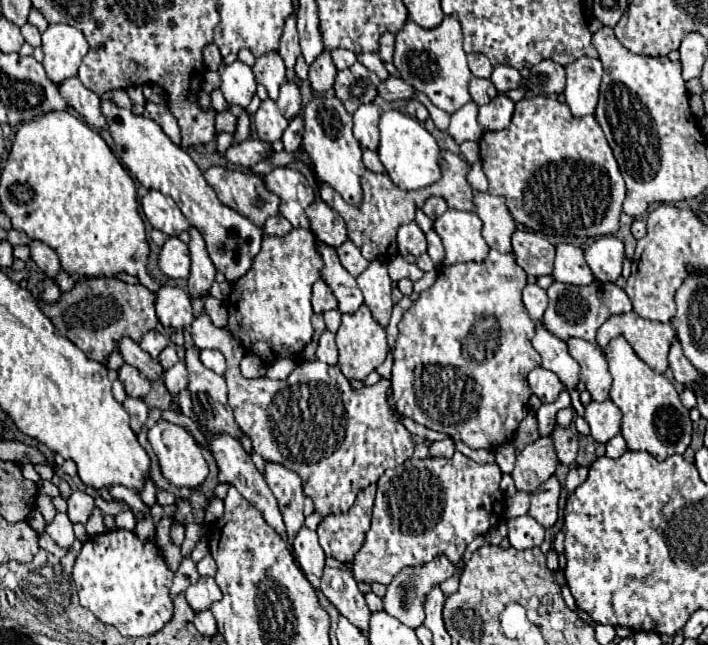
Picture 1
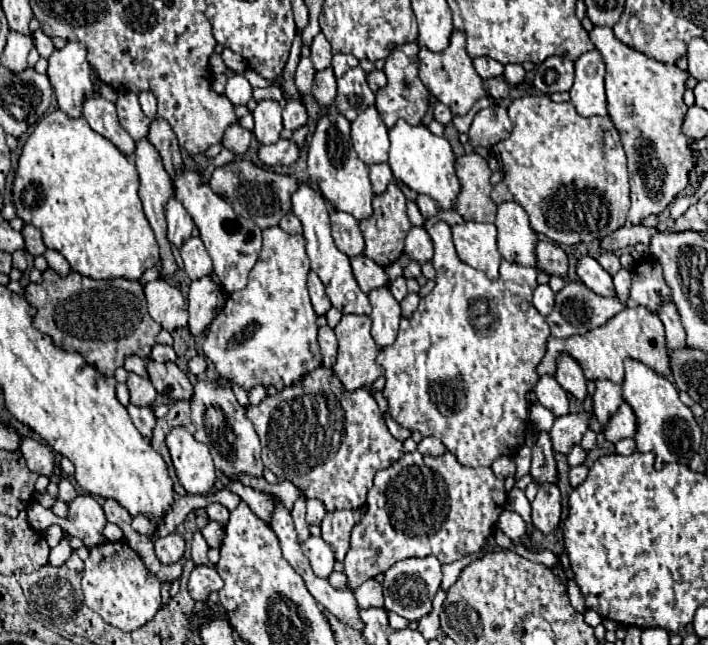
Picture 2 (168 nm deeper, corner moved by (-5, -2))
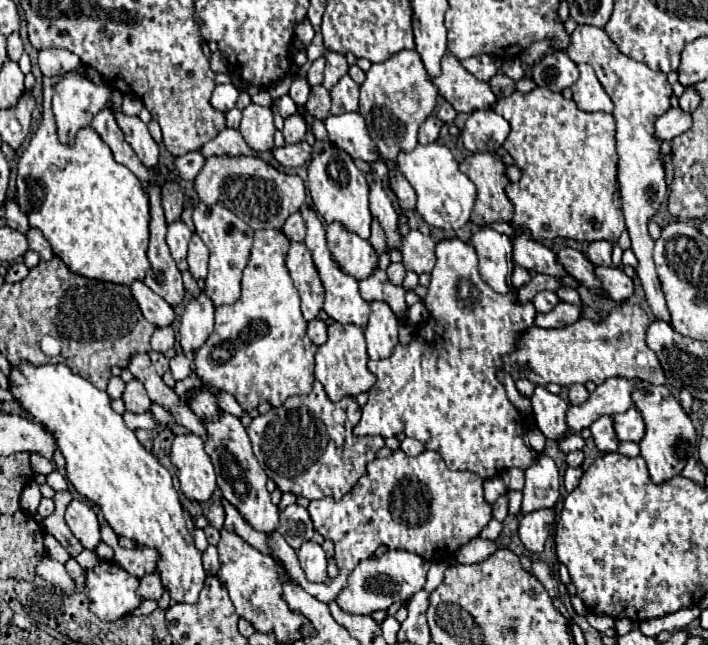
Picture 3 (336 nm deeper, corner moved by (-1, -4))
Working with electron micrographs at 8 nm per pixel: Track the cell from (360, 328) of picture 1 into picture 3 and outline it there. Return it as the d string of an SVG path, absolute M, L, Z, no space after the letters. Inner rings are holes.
M333 323L329 325L327 341L317 347L315 353L315 379L323 383L327 397L335 403L343 397L357 397L359 393L365 393L373 387L375 377L367 369L367 347L365 347L365 335L363 329L357 325L343 325Z

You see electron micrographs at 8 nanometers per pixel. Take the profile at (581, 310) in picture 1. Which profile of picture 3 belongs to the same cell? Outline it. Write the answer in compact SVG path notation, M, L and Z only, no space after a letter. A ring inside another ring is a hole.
M559 303L553 311L549 313L537 313L535 315L535 325L543 329L553 329L553 327L565 327L575 323L581 317L581 307L569 305L569 303Z

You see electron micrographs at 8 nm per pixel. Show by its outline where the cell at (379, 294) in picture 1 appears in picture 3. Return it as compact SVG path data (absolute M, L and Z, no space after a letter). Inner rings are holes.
M373 301L369 323L365 327L365 341L367 341L369 359L379 361L379 359L385 359L393 353L393 349L399 343L397 327L399 327L397 317L389 309L389 305L385 305L383 301Z

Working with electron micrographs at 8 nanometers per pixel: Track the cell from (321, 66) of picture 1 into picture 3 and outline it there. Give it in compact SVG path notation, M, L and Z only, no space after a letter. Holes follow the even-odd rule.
M317 85L311 89L311 95L309 95L309 101L305 105L307 113L313 117L313 119L325 119L329 115L329 107L331 107L331 97L329 97L329 91L323 87L323 85Z

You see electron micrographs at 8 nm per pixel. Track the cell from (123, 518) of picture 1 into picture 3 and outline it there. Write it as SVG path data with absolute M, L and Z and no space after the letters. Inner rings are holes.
M73 499L66 509L64 519L71 533L81 541L85 549L93 551L99 545L101 541L99 521L91 505L83 503L82 500Z

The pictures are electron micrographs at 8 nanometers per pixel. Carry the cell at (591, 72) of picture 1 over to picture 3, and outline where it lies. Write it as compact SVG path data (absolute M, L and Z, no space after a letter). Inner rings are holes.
M579 63L577 67L581 71L581 77L571 87L573 101L577 103L577 107L583 109L583 111L603 111L603 113L611 113L613 111L613 103L611 103L609 95L605 93L603 85L599 83L593 67L587 65L587 63Z

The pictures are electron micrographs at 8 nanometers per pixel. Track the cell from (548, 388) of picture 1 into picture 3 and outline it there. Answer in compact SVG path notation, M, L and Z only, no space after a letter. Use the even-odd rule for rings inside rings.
M537 385L531 397L531 407L535 423L547 439L563 439L567 433L567 409L569 405L559 397L549 393L545 387Z

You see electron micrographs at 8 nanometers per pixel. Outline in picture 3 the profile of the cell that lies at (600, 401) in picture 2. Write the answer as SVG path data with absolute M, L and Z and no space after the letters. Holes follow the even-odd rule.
M603 415L597 421L593 421L593 425L589 429L591 429L593 439L595 439L595 445L597 445L597 449L601 453L613 453L613 451L617 451L619 439L615 435L613 419L609 415Z

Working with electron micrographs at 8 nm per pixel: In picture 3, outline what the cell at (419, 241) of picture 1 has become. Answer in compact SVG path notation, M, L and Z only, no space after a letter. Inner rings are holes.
M407 231L403 237L401 253L407 271L413 271L417 275L431 273L435 265L435 243L431 237L421 235L419 231Z

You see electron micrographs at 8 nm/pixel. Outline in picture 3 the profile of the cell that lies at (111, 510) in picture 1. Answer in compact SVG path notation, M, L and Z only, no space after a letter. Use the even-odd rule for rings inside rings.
M149 573L145 577L139 579L139 587L137 587L137 595L141 599L155 599L159 601L159 597L163 595L163 585L161 585L161 579L157 577L157 573Z

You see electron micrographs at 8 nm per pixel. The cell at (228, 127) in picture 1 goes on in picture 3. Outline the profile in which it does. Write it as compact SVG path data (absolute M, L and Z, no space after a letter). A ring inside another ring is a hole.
M223 129L215 139L207 141L201 149L203 157L211 155L255 155L253 149L247 147L241 133L237 129Z

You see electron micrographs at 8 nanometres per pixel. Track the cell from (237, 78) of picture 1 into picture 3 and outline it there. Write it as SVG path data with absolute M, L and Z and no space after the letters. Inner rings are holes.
M227 83L227 85L217 85L215 89L213 89L213 97L211 97L211 105L217 109L217 111L229 111L229 109L233 109L235 107L235 101L237 101L237 97L239 97L239 91L231 85L231 83Z

